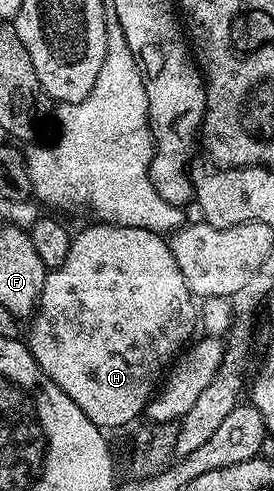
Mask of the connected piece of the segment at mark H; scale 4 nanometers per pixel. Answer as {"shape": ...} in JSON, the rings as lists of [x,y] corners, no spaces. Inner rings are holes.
{"shape":[[[95,221],[92,227],[87,227],[84,231],[78,232],[76,230],[65,261],[61,261],[59,267],[52,267],[48,270],[47,280],[41,289],[39,305],[29,320],[31,328],[28,331],[26,328],[25,331],[25,342],[28,349],[33,353],[37,365],[41,365],[45,374],[71,398],[73,405],[77,405],[77,409],[81,409],[81,413],[85,413],[85,417],[89,417],[89,421],[96,423],[100,429],[123,427],[126,423],[133,422],[138,415],[144,414],[161,376],[168,370],[172,360],[192,342],[193,336],[196,334],[196,332],[194,333],[195,327],[197,331],[196,300],[191,294],[185,273],[181,273],[181,265],[177,265],[177,261],[173,257],[170,242],[166,238],[162,239],[163,237],[160,232],[150,231],[144,227],[120,227],[106,221]]]}

